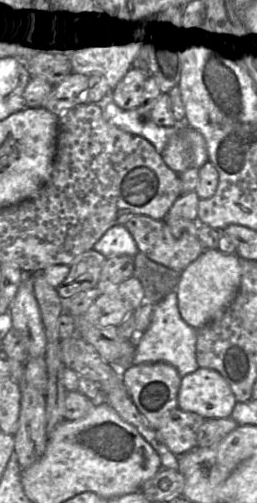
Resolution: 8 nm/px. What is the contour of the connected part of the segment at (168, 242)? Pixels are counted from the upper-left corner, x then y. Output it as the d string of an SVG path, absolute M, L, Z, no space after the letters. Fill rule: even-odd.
M137 215L123 225L148 260L175 272L182 272L205 250L197 236L176 239L163 220Z

